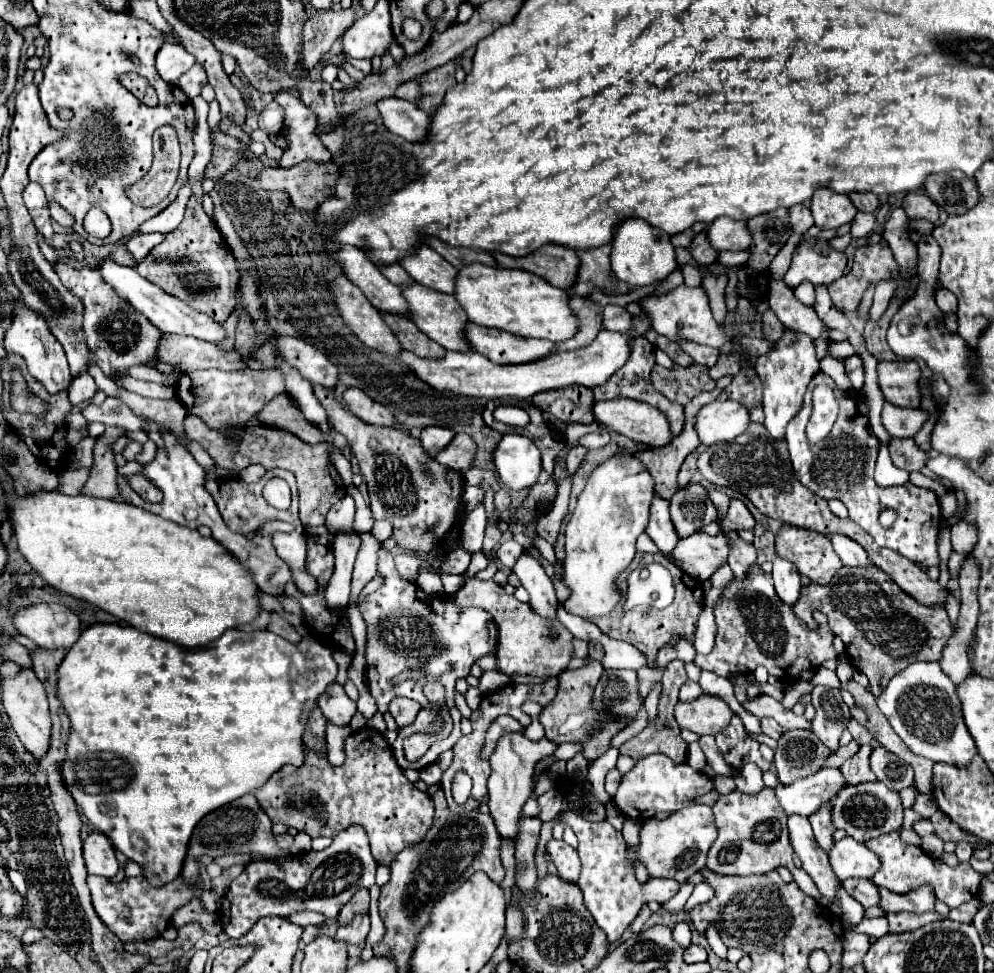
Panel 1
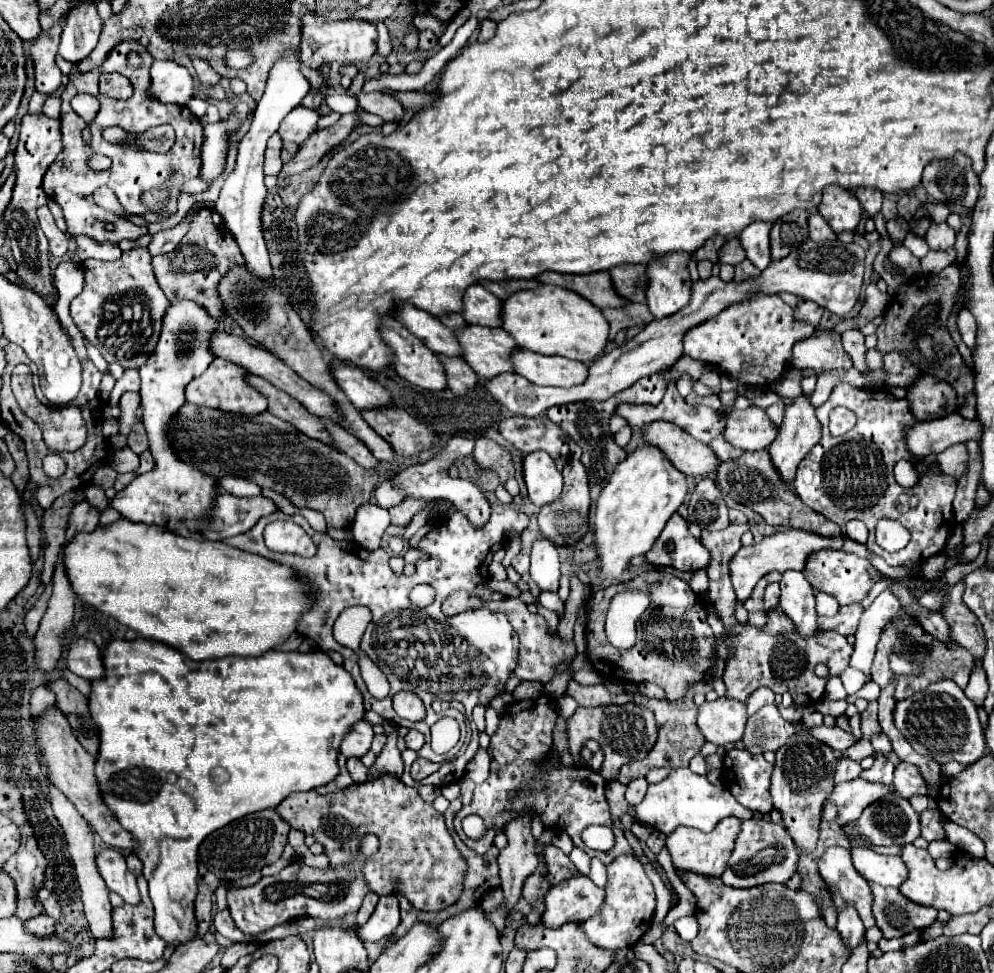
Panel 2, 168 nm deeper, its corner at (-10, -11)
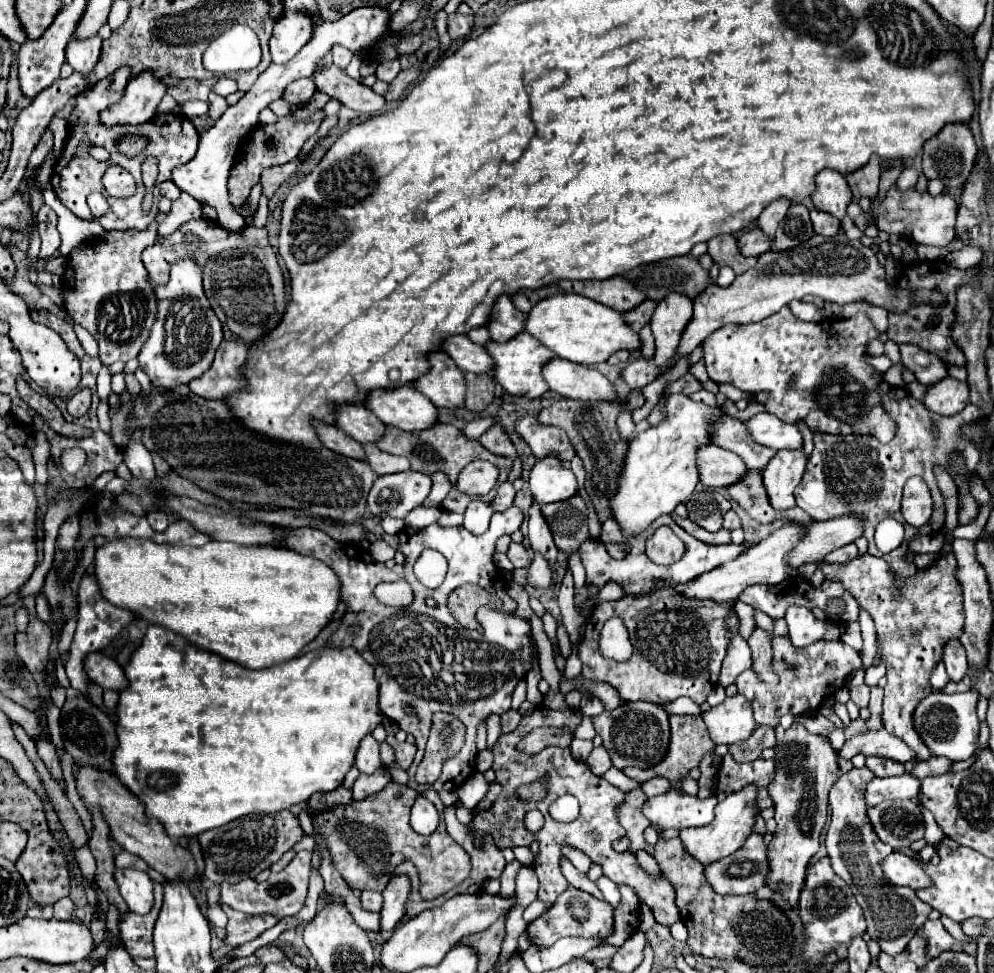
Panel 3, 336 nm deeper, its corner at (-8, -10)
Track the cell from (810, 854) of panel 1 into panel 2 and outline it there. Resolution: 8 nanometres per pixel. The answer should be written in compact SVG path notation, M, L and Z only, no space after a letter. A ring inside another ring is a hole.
M850 907L842 909L842 913L838 915L838 927L836 929L838 929L848 951L854 951L858 945L862 945L866 941L862 919L858 919L858 913L850 911Z

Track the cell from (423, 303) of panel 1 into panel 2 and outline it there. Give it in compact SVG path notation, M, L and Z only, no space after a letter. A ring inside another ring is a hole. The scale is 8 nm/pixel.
M468 325L456 335L464 349L464 361L480 379L490 381L500 373L514 371L510 355L518 349L518 343L504 329Z

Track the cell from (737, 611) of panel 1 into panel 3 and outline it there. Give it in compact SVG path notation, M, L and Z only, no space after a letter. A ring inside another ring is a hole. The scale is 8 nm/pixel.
M774 636L772 650L774 650L772 670L780 678L778 684L768 684L764 680L760 680L754 668L744 670L736 678L738 694L746 696L752 702L754 720L758 724L776 726L776 722L778 722L774 716L776 708L780 708L782 714L792 714L792 716L816 712L826 696L832 696L838 688L844 686L844 676L850 670L862 666L860 652L854 650L852 646L844 644L842 640L820 640L808 648L794 648L788 636Z

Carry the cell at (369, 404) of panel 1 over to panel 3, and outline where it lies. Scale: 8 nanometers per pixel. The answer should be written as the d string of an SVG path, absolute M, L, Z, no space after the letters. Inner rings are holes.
M434 424L426 430L414 430L414 432L406 432L406 430L400 430L400 428L394 428L394 426L386 426L384 430L384 438L380 438L376 442L376 446L388 454L396 454L396 456L406 456L412 464L412 470L418 470L418 472L424 472L424 474L434 474L434 472L448 472L448 478L452 482L452 490L448 492L448 496L442 500L440 508L448 510L448 512L458 512L458 514L464 514L468 502L470 502L470 496L468 494L462 494L460 490L456 490L456 480L458 480L458 474L462 472L462 468L474 460L488 460L492 462L498 470L500 470L500 476L498 476L498 482L496 486L490 490L490 494L486 496L480 496L484 502L492 502L494 496L496 496L496 490L498 486L508 478L508 472L512 468L512 460L510 458L502 458L502 456L496 456L496 454L490 454L488 450L482 448L482 444L478 440L466 440L462 436L462 432L452 426L452 424Z

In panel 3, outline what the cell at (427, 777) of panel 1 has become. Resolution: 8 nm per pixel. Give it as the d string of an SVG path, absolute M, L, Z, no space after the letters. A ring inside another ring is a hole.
M474 772L472 778L468 778L468 782L464 782L464 786L460 786L458 792L458 800L462 806L474 810L476 802L480 802L480 798L486 796L488 792L488 782L484 780L484 776L480 772Z

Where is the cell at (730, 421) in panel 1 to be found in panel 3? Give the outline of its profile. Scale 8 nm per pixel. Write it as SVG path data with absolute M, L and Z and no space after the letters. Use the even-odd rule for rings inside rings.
M762 412L744 422L748 426L748 434L752 434L754 442L760 442L762 446L774 448L774 450L794 450L802 446L802 434L794 424L786 424L774 414Z

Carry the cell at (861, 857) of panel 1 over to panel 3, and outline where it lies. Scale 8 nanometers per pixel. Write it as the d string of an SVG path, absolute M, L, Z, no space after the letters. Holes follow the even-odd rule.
M892 852L880 864L882 864L884 876L896 886L908 886L908 888L914 888L914 890L930 886L930 878L926 876L926 872L908 854Z

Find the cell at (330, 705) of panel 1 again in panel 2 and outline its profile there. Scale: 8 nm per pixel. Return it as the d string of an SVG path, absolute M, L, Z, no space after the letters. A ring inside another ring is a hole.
M360 721L354 725L354 729L346 735L346 739L342 741L342 755L346 759L350 757L364 757L368 751L370 751L370 745L372 745L372 739L374 739L374 731L372 731L372 725L368 725L366 721Z

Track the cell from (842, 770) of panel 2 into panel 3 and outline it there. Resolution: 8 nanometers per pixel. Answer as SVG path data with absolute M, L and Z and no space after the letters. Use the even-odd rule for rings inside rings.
M864 766L864 768L852 768L850 772L840 774L840 778L834 782L830 790L832 822L826 834L826 848L832 860L834 872L848 882L848 886L856 894L858 904L864 910L870 938L876 940L886 954L896 956L910 942L912 934L916 934L916 930L924 926L932 908L922 900L918 900L912 888L888 884L888 880L880 870L880 860L886 858L892 852L892 848L880 842L880 838L876 838L876 832L872 830L866 816L864 790L866 790L866 784L872 780L872 776L874 774Z

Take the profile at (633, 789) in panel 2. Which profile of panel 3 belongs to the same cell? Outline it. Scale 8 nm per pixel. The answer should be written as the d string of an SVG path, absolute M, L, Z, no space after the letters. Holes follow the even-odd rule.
M652 778L648 782L642 782L640 784L640 790L646 794L646 796L656 796L656 794L662 794L670 788L670 782L666 778Z

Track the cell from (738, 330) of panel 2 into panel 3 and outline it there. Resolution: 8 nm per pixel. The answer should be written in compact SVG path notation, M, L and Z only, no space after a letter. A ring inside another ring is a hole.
M784 306L784 310L764 318L764 322L722 326L720 330L714 330L714 334L702 342L702 350L708 376L714 382L728 382L748 394L768 390L770 398L766 402L766 412L776 414L784 422L804 420L810 430L822 430L828 434L874 434L880 442L890 442L894 438L896 424L888 418L880 404L880 396L876 394L876 386L882 378L874 378L872 366L862 360L866 344L876 336L878 330L866 314L856 314L844 320L834 317L814 323L798 320L790 308ZM790 380L796 380L796 384L790 386Z

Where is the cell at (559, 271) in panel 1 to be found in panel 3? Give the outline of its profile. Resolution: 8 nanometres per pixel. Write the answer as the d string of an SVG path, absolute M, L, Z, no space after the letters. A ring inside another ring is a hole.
M612 276L608 280L560 280L558 286L564 292L586 296L586 298L596 300L616 312L632 310L646 298L646 294L638 292L622 276Z

